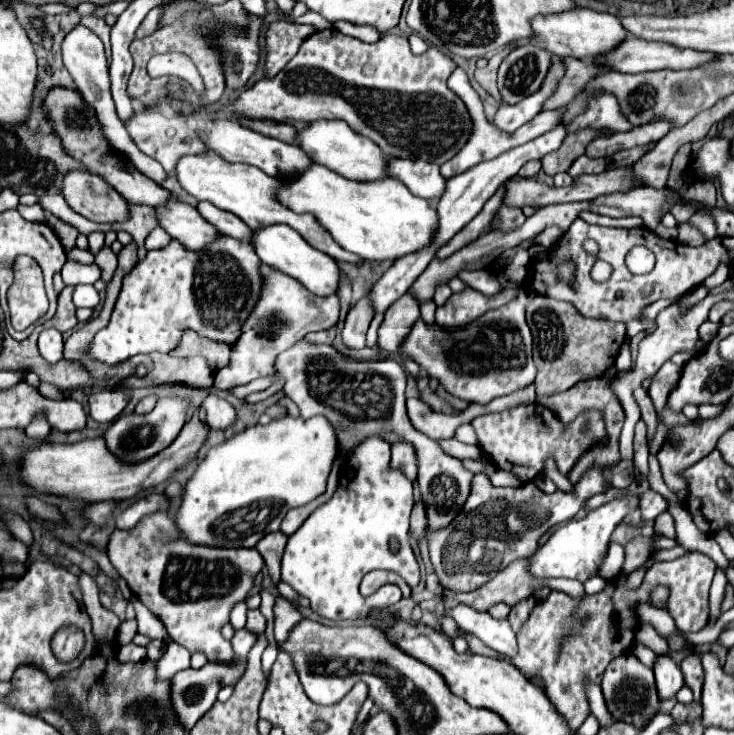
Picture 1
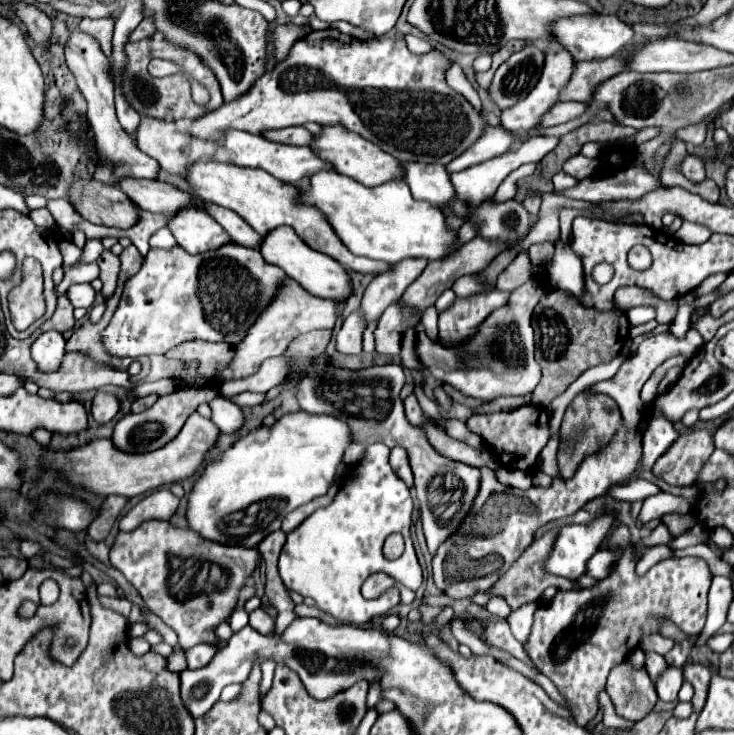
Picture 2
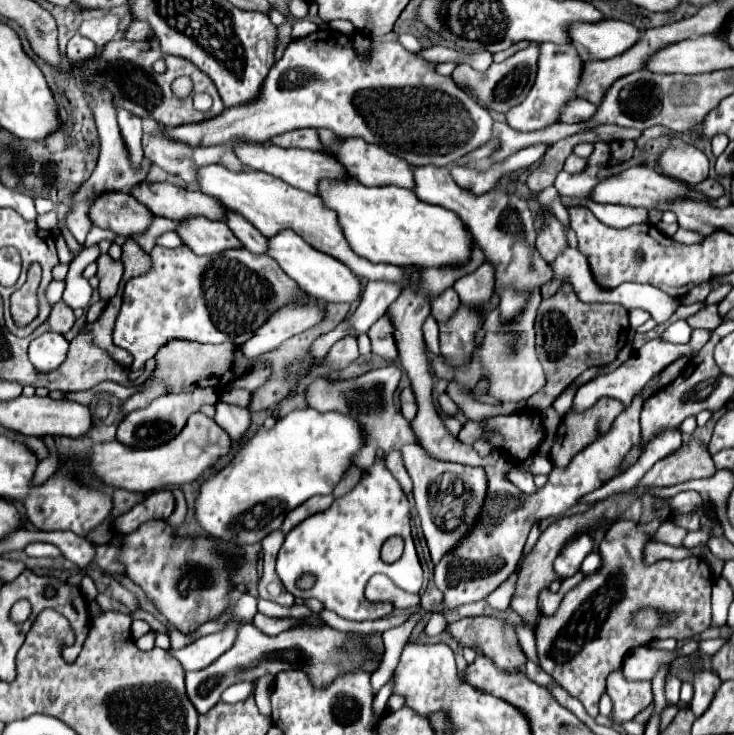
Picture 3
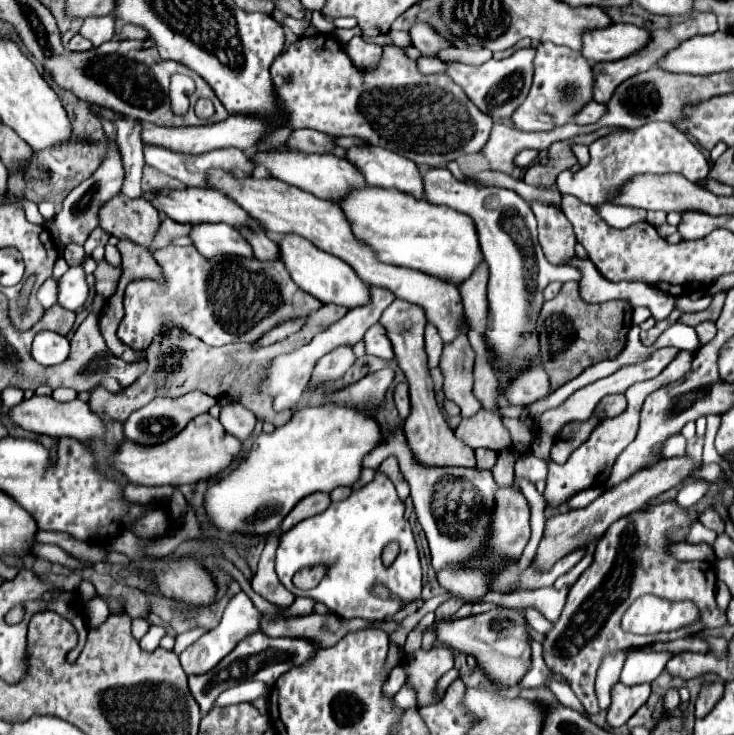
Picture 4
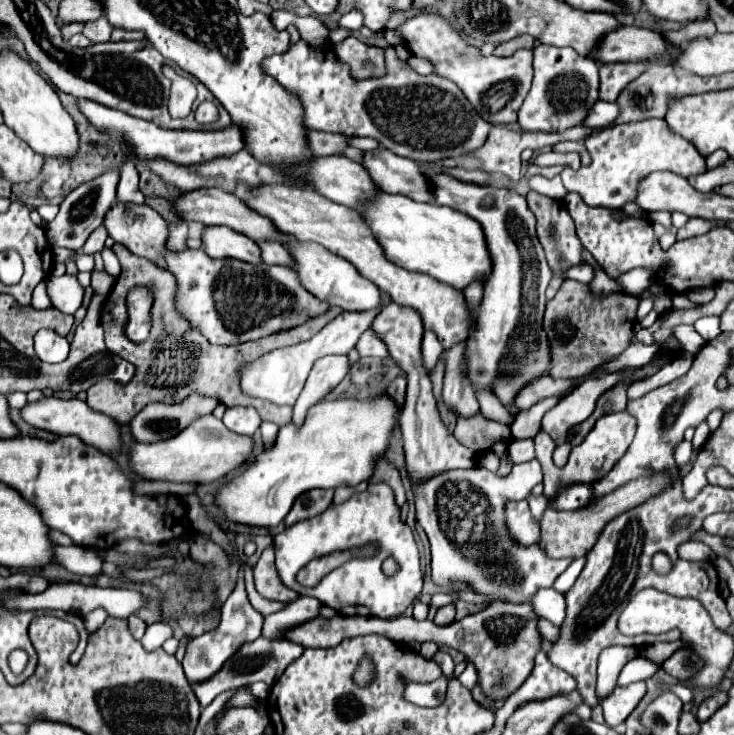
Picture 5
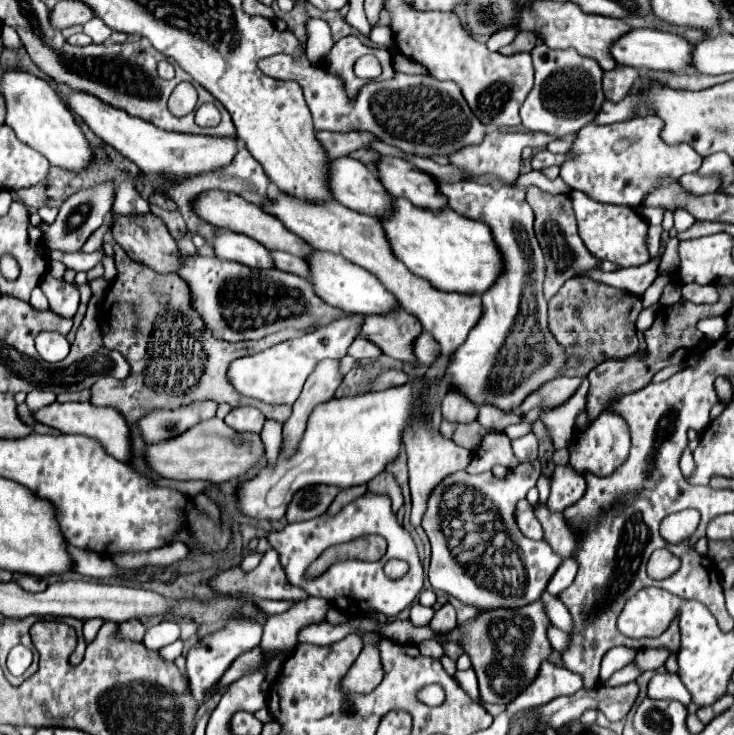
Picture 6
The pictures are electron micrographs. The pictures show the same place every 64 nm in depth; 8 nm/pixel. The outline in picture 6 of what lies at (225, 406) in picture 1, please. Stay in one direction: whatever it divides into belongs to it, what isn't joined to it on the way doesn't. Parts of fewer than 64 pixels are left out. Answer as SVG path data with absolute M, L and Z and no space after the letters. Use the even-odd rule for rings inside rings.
M242 406L242 408L232 408L224 422L234 428L236 432L260 432L264 426L264 414L254 408L254 406Z

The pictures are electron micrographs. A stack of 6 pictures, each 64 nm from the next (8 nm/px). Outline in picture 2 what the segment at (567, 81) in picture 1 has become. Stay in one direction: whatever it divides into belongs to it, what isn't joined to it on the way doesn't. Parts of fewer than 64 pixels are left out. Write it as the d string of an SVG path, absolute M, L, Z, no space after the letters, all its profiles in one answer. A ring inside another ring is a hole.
M626 52L606 58L606 60L588 60L588 62L576 62L574 72L568 80L568 84L562 88L558 102L586 102L592 96L592 88L596 88L596 82L608 80L608 76L614 76L616 72L624 70Z

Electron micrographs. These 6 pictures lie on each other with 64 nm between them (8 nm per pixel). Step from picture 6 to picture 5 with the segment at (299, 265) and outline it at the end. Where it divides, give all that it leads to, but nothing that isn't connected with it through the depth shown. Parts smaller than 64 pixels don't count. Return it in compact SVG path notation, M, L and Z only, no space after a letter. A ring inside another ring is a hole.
M258 240L256 242L262 254L264 264L284 264L294 266L294 260L290 258L290 252L278 242L278 240Z

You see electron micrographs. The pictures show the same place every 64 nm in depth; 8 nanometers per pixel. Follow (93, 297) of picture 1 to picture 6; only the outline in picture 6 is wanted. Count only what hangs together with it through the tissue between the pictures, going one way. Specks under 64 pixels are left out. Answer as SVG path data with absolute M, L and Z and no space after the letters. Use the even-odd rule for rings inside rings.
M46 276L40 284L40 288L44 290L48 302L50 302L50 310L56 312L58 316L64 318L72 318L78 310L80 304L80 292L76 284L68 284L66 280L56 280L54 276Z

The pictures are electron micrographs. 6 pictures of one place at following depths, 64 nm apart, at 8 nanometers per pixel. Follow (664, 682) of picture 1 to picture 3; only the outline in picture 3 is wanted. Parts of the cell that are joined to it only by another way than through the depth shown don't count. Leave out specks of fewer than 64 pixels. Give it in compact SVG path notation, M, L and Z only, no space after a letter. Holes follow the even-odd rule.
M670 676L666 678L666 686L664 686L664 696L668 704L678 704L678 692L680 692L680 678L678 676Z

